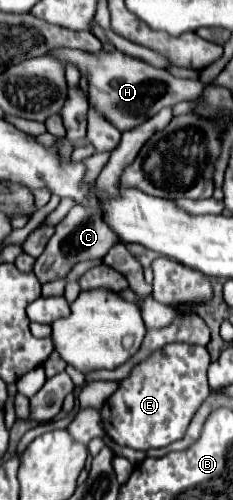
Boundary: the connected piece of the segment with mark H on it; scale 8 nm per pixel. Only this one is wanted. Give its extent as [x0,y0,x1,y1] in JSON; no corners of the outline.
[51,48,203,132]

